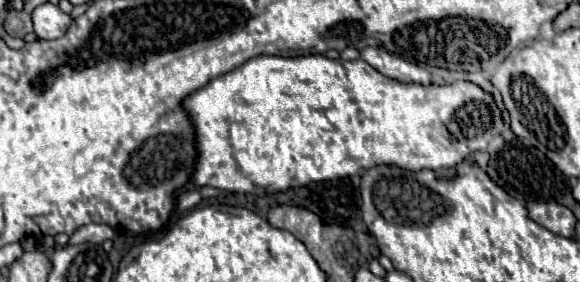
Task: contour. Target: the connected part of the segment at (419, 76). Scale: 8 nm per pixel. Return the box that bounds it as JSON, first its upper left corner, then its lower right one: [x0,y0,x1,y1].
[361,46,431,84]

